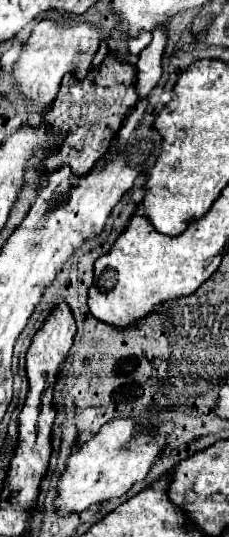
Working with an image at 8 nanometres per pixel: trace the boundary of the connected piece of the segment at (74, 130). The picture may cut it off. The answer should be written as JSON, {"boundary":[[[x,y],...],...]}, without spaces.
{"boundary":[[[108,53],[100,67],[92,67],[84,79],[76,79],[72,73],[62,79],[62,87],[54,99],[52,109],[44,113],[48,127],[66,135],[66,141],[60,145],[60,149],[46,159],[46,167],[50,171],[64,163],[72,167],[74,175],[84,175],[92,169],[94,161],[108,151],[112,135],[122,127],[126,115],[138,103],[136,77],[136,65],[124,61],[116,53]]]}

